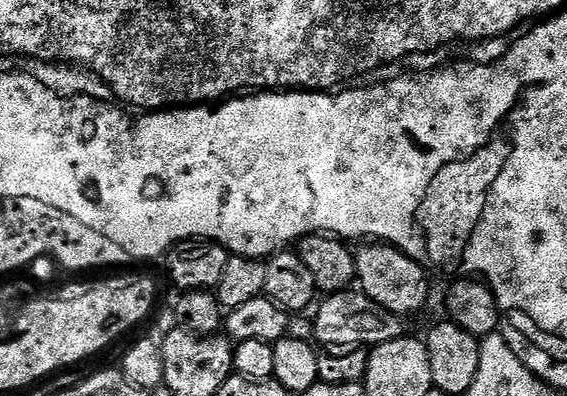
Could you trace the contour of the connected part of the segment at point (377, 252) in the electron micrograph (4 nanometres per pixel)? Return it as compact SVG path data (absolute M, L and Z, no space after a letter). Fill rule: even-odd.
M372 242L359 248L361 249L357 249L354 260L357 266L356 282L361 293L382 309L402 318L425 306L430 294L427 269L404 255L398 248L384 242Z

